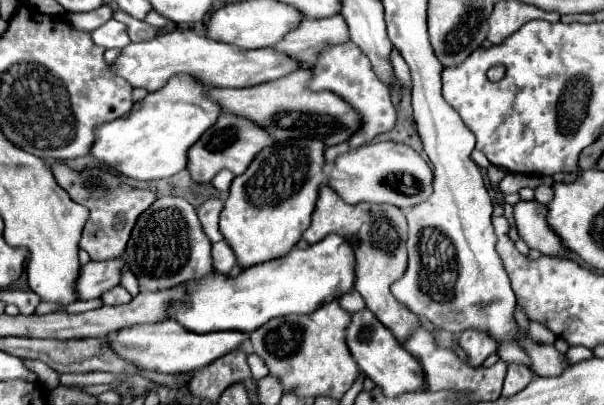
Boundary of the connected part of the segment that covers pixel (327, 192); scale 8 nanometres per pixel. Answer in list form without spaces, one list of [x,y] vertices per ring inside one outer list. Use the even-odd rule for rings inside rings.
[[[326,184],[320,186],[318,190],[318,202],[312,214],[312,224],[310,228],[302,234],[302,238],[308,244],[316,244],[328,234],[340,234],[348,240],[352,240],[354,250],[356,250],[356,282],[354,288],[362,294],[368,310],[376,314],[376,318],[392,330],[396,340],[402,344],[418,326],[422,326],[420,318],[412,314],[410,310],[400,304],[392,292],[390,286],[392,282],[400,280],[406,270],[406,216],[400,208],[388,206],[388,204],[356,204],[350,206],[340,200],[340,196]]]

